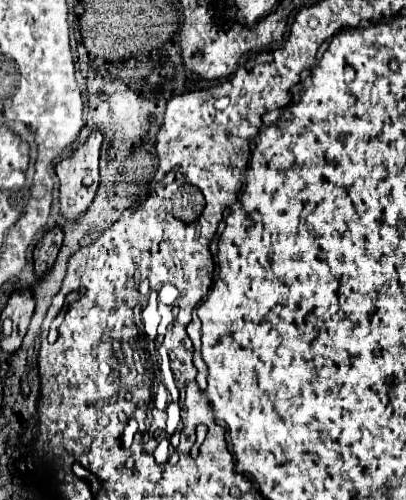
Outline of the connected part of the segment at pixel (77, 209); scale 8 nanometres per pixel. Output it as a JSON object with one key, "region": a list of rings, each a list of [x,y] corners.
{"region":[[[97,129],[93,131],[85,143],[81,143],[69,157],[61,159],[55,167],[55,173],[61,183],[61,215],[67,219],[79,219],[81,213],[87,211],[87,207],[93,203],[95,191],[99,187],[100,169],[99,169],[99,147],[103,141],[103,133]]]}

